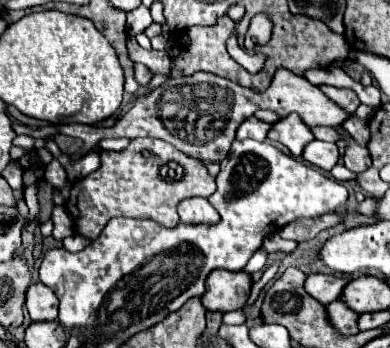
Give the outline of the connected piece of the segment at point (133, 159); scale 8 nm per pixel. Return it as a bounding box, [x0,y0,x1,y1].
[65,139,215,239]

